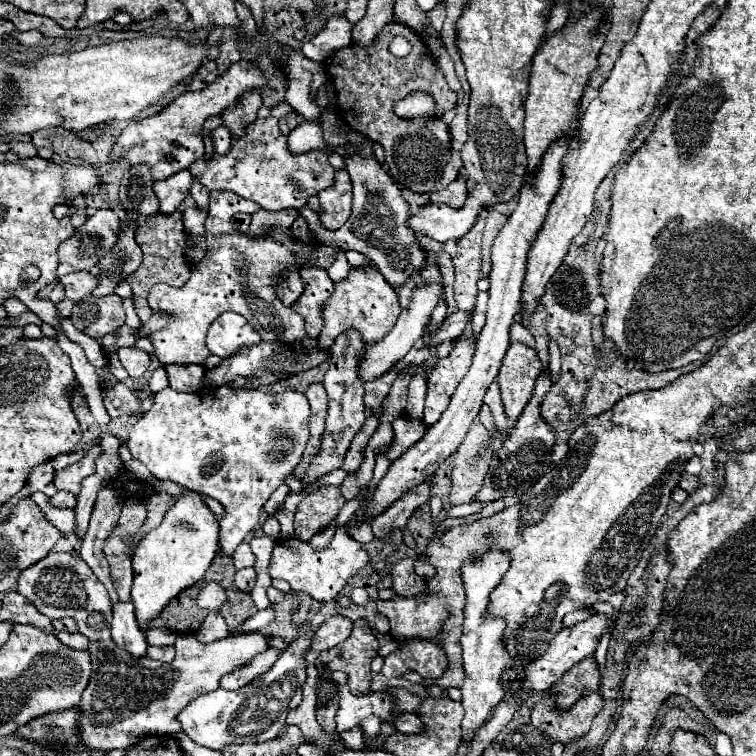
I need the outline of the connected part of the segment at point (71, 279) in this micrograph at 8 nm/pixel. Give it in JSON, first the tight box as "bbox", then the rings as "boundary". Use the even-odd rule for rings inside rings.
{"bbox":[60,270,98,302],"boundary":[[[80,270],[62,276],[60,282],[66,286],[66,298],[78,302],[98,286],[98,276],[92,276],[90,270]]]}

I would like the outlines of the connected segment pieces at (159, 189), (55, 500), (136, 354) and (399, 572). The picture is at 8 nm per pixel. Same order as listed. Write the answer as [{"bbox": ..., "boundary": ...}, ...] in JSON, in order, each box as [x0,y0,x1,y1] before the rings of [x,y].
[{"bbox":[156,168,192,214],"boundary":[[[188,168],[172,174],[166,180],[158,180],[156,186],[156,196],[160,198],[160,212],[162,214],[172,214],[180,206],[180,202],[186,198],[190,186],[192,186],[192,172]]]},{"bbox":[50,491,76,508],"boundary":[[[58,491],[56,496],[50,498],[50,504],[58,506],[58,508],[74,508],[76,506],[76,496],[72,496],[71,493],[65,491]]]},{"bbox":[116,347,150,378],"boundary":[[[128,347],[120,348],[116,354],[120,356],[122,366],[126,368],[126,372],[128,372],[132,378],[140,378],[140,376],[146,374],[146,370],[148,370],[148,366],[150,366],[150,356],[148,356],[148,352]]]},{"bbox":[390,560,426,596],"boundary":[[[402,560],[402,562],[394,564],[390,574],[392,574],[392,580],[394,580],[392,590],[398,596],[416,596],[416,594],[426,590],[426,582],[414,572],[412,560]]]}]

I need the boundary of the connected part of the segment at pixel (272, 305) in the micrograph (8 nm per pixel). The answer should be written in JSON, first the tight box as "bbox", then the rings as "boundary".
{"bbox":[150,192,336,364],"boundary":[[[210,192],[210,208],[206,220],[206,256],[198,264],[194,264],[192,278],[182,288],[172,288],[166,284],[156,284],[150,288],[150,308],[172,314],[170,326],[152,334],[150,338],[154,352],[162,364],[202,364],[202,360],[208,358],[206,332],[210,324],[222,312],[230,310],[242,314],[262,336],[262,340],[280,344],[296,344],[304,340],[304,320],[292,308],[280,304],[272,290],[272,274],[292,264],[300,268],[308,264],[330,268],[336,258],[336,250],[332,246],[322,246],[318,252],[310,252],[290,232],[266,234],[262,240],[250,240],[248,234],[234,230],[232,218],[236,214],[254,214],[256,210],[260,210],[256,202],[240,198],[234,192]]]}

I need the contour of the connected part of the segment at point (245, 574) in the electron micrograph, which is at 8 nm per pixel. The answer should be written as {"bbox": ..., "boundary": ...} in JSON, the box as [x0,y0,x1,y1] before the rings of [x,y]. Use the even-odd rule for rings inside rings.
{"bbox":[234,567,256,592],"boundary":[[[253,567],[242,568],[236,572],[234,576],[234,584],[236,588],[244,590],[244,592],[250,592],[254,588],[254,582],[256,582],[256,572]]]}

